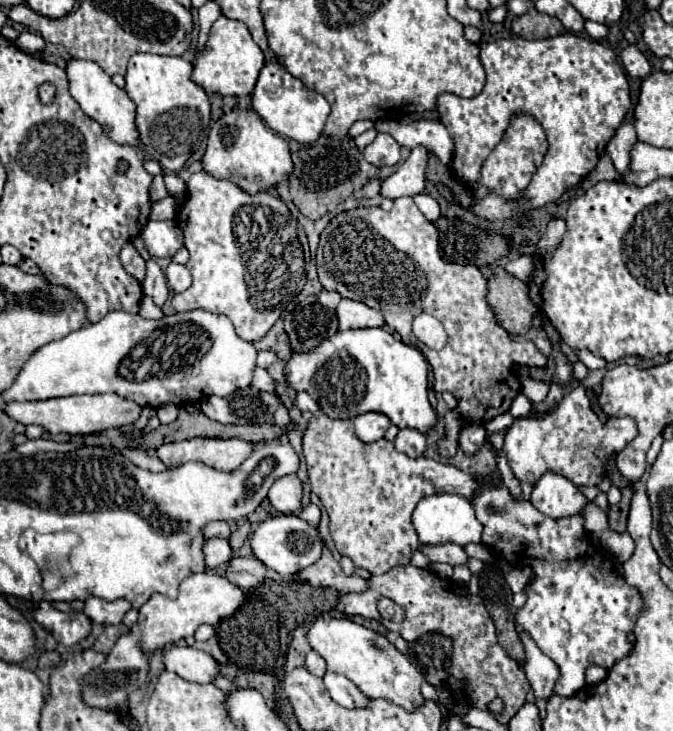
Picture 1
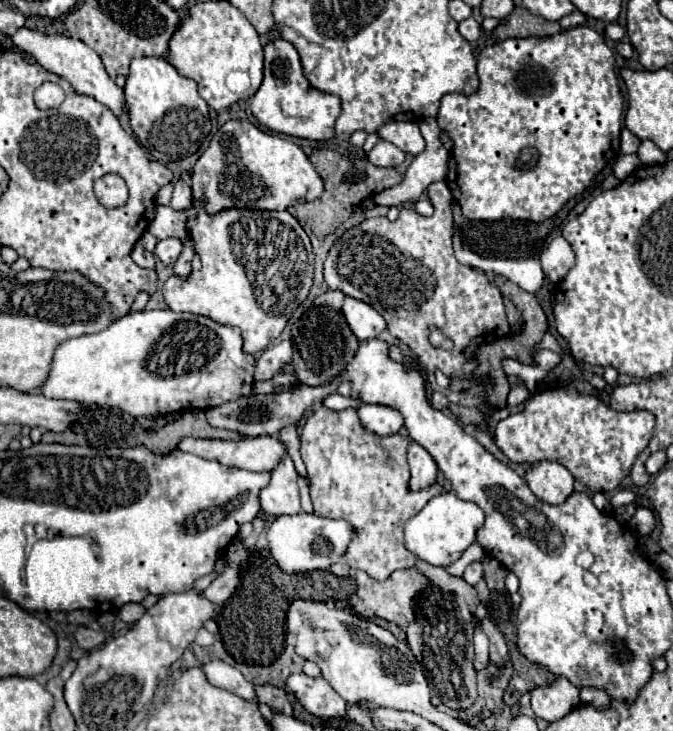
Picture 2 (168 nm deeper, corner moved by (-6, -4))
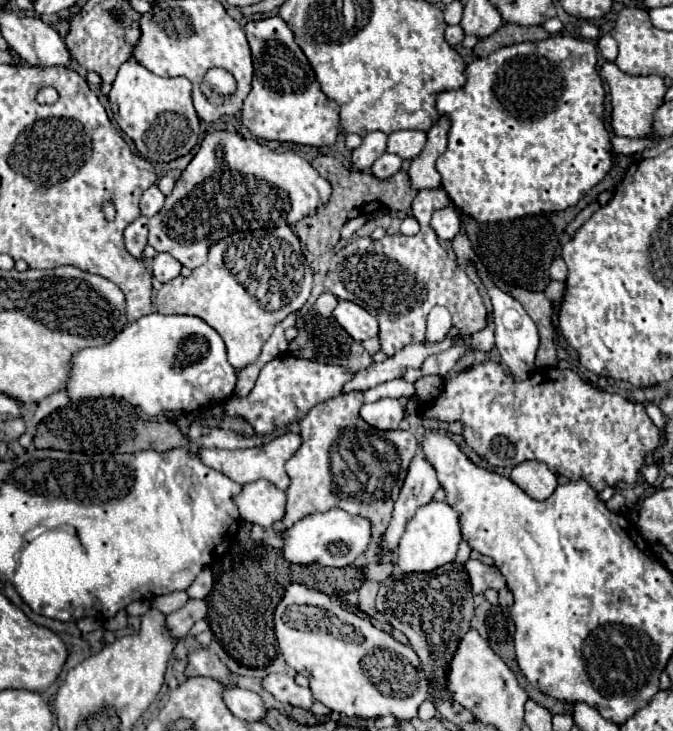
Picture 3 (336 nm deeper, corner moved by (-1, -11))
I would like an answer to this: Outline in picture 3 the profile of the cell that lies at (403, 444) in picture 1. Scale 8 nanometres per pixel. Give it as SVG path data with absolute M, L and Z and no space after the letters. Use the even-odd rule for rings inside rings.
M418 453L410 467L408 467L408 475L406 475L406 481L402 485L402 491L400 491L400 497L394 505L394 511L392 511L392 519L384 531L384 535L380 537L380 543L378 543L378 553L376 557L382 559L384 551L396 551L398 549L398 543L400 543L400 537L404 533L404 527L408 525L408 521L414 517L414 513L432 501L434 493L440 489L440 483L436 479L436 471L434 467L424 459L422 453Z

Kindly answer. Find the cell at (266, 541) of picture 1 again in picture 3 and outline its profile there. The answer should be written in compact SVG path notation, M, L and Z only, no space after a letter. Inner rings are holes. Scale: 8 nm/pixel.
M332 509L326 513L314 513L300 519L292 529L284 533L286 545L282 549L284 557L292 563L308 565L328 565L328 567L348 567L352 565L368 547L370 543L370 523L360 515L348 515L346 511Z

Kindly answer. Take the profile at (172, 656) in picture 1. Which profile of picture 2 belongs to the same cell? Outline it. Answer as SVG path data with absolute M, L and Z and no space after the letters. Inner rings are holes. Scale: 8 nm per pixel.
M213 658L211 662L203 664L203 672L205 672L207 680L213 686L223 688L223 690L229 690L229 692L233 692L233 694L237 694L237 696L241 696L245 700L255 700L253 684L247 682L237 668L225 664L223 660Z

